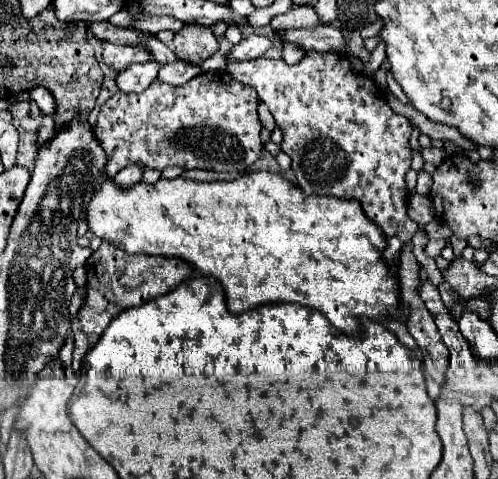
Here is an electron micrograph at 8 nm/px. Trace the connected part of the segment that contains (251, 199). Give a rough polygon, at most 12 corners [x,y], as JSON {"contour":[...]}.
{"contour":[[274,172],[92,190],[94,236],[232,314],[400,316],[360,202]]}

